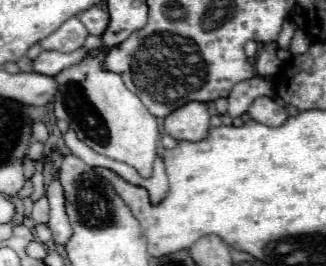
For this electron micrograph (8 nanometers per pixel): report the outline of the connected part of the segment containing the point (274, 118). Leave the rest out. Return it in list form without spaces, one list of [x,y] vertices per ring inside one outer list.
[[[258,97],[252,103],[248,113],[254,121],[264,123],[264,125],[272,125],[272,127],[278,127],[278,125],[286,123],[286,119],[288,119],[286,109],[280,107],[272,97]]]

